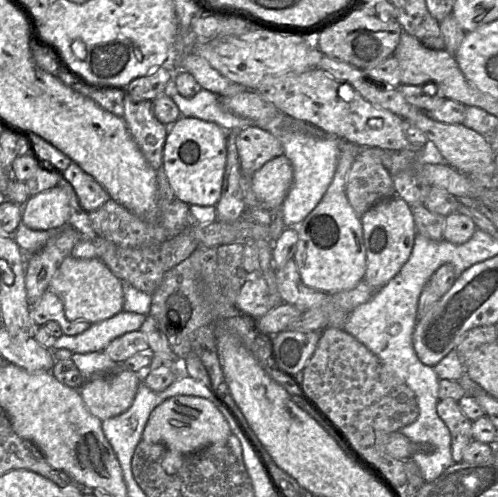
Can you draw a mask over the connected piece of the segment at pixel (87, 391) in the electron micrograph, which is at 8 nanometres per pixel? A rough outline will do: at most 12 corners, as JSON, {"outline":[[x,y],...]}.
{"outline":[[112,371],[78,390],[103,421],[131,407],[142,374]]}

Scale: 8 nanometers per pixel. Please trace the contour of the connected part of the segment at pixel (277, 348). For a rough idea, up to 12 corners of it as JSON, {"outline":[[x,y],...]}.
{"outline":[[284,330],[273,355],[289,375],[301,372],[321,332]]}

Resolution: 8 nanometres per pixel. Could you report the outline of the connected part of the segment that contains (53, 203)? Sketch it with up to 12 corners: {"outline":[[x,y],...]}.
{"outline":[[56,186],[30,197],[21,223],[31,230],[68,224],[66,190]]}

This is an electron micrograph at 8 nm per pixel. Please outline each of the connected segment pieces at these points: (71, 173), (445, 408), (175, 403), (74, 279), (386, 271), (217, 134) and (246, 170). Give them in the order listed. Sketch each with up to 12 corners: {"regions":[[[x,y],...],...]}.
{"regions":[[[41,136],[50,158],[86,212],[110,200],[91,175]],[[440,399],[436,410],[451,434],[452,459],[460,463],[473,440],[472,421],[458,403]],[[177,395],[154,408],[141,440],[166,447],[167,474],[230,434],[212,401]],[[66,257],[49,290],[69,321],[123,311],[123,282],[99,259]],[[398,196],[361,217],[364,281],[385,286],[408,261],[417,234]],[[185,116],[162,169],[180,201],[216,206],[226,131]],[[261,127],[235,133],[244,176],[284,154]]]}

